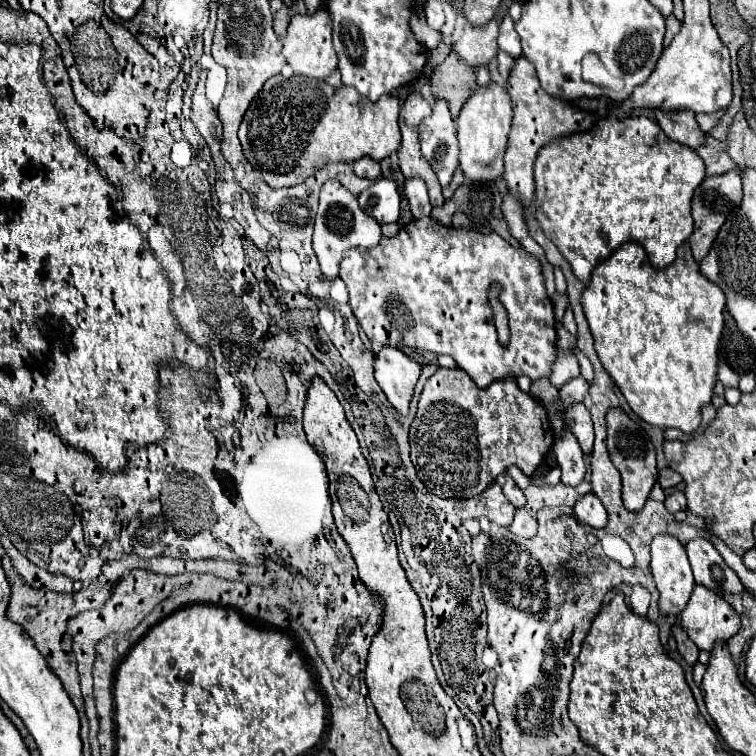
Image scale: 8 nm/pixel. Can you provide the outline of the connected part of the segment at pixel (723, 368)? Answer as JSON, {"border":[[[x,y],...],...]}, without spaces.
{"border":[[[722,364],[718,366],[718,380],[724,384],[724,386],[738,386],[738,374],[728,366],[728,364]]]}

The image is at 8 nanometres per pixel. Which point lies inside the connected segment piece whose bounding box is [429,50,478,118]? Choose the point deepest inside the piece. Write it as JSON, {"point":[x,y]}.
{"point":[453,80]}

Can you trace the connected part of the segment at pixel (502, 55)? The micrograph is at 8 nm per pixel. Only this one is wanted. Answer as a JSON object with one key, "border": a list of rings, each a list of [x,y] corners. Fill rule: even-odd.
{"border":[[[498,52],[498,70],[500,70],[500,74],[502,74],[504,80],[510,78],[512,68],[514,68],[514,58],[508,56],[506,52]]]}

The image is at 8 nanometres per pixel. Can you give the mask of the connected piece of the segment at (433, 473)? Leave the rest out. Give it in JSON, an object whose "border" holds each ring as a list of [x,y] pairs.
{"border":[[[438,368],[422,390],[418,412],[410,426],[412,464],[416,466],[418,478],[429,492],[442,498],[472,498],[482,493],[498,474],[504,474],[510,464],[520,466],[532,476],[544,462],[552,442],[554,436],[544,406],[518,388],[516,376],[496,380],[488,388],[478,388],[462,368]]]}

